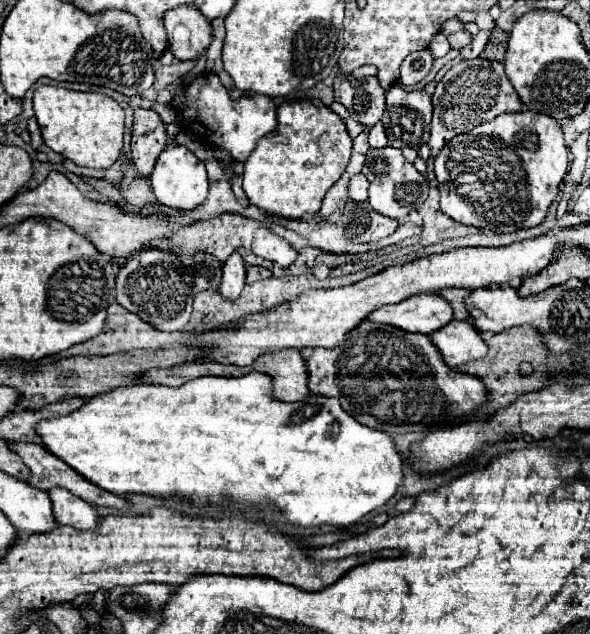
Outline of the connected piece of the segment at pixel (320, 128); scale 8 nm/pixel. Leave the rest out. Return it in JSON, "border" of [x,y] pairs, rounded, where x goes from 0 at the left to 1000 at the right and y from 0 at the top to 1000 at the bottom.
{"border":[[[522,158],[481,161],[471,167],[471,202],[461,211],[447,215],[447,221],[437,224],[434,237],[414,256],[410,293],[424,322],[437,325],[441,331],[478,341],[478,344],[525,347],[532,338],[539,338],[553,303],[583,274],[593,249],[597,249],[597,218],[586,205],[583,189],[573,180],[566,180],[549,164],[536,164],[529,158],[525,161]]]}

